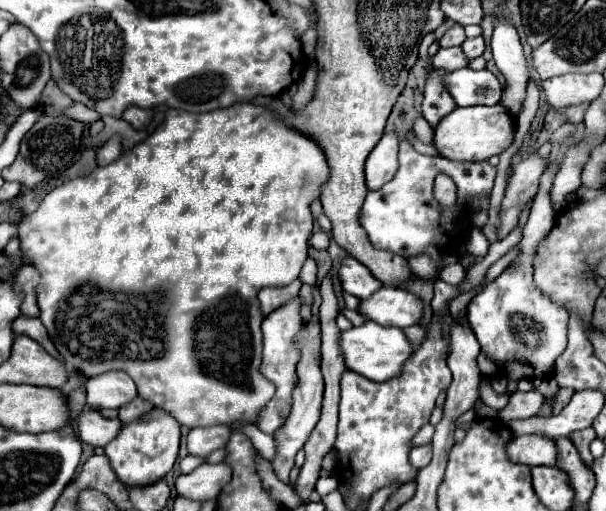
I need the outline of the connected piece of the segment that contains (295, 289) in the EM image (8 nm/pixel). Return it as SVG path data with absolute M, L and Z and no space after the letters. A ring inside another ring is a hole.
M292 281L290 285L284 287L266 287L258 293L260 305L262 305L262 313L268 315L272 311L276 311L278 307L282 307L284 303L290 303L290 299L296 299L300 293L300 281Z

